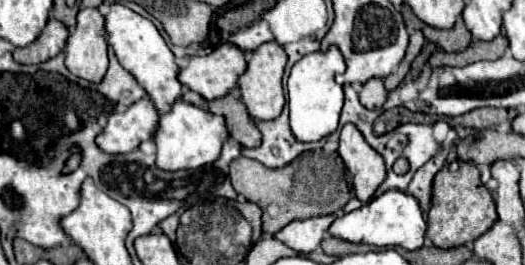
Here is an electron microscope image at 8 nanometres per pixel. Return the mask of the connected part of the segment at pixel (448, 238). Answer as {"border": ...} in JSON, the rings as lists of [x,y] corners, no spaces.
{"border":[[[457,159],[453,167],[443,167],[433,181],[433,207],[427,215],[427,237],[435,247],[451,249],[473,243],[497,221],[497,205],[491,191],[481,181],[473,163]]]}

